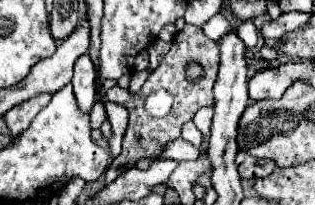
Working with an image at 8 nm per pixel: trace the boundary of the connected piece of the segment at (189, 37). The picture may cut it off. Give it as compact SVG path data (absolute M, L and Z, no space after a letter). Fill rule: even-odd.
M187 23L173 37L169 53L163 57L157 71L153 71L149 75L149 79L145 81L141 91L137 95L129 95L127 89L119 91L119 95L117 95L119 101L117 103L123 105L129 111L129 127L127 127L125 137L123 137L123 151L121 151L119 157L113 159L111 167L107 169L105 183L113 183L125 169L133 167L143 157L159 159L165 145L169 141L181 137L183 123L191 121L193 115L201 107L211 107L213 105L213 81L217 77L217 69L219 69L219 45L217 45L217 41L211 41L203 33L201 27ZM191 59L199 61L205 69L205 77L199 83L189 83L187 77L185 77L185 67Z

